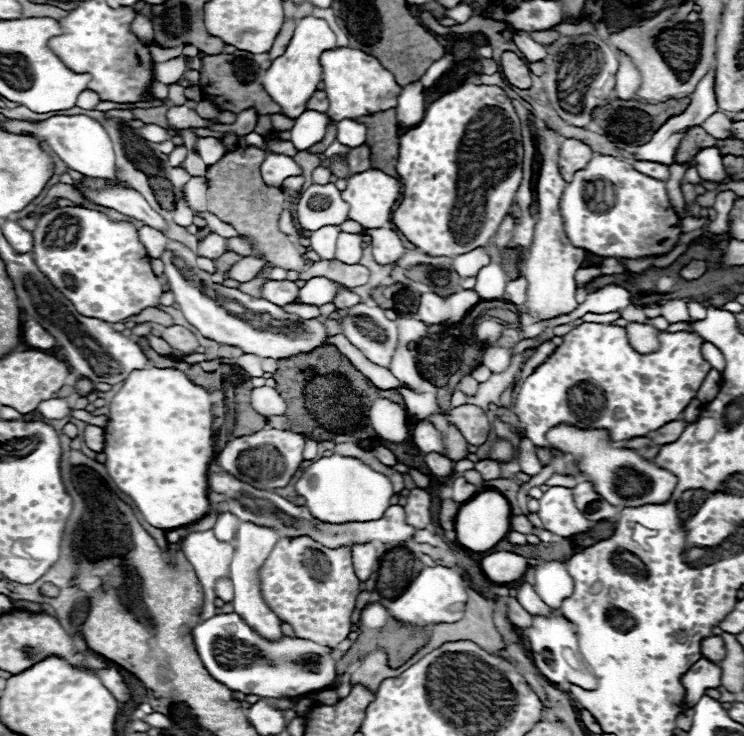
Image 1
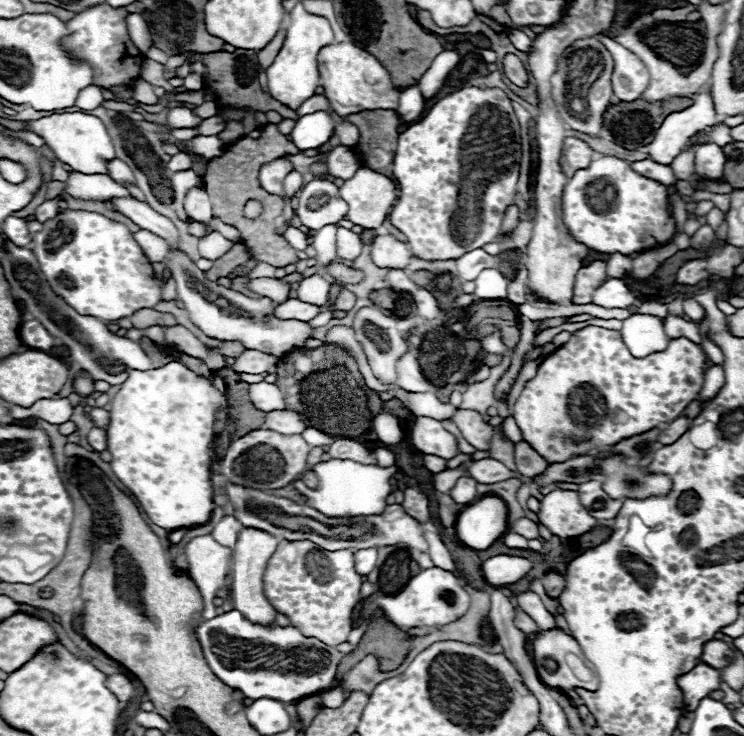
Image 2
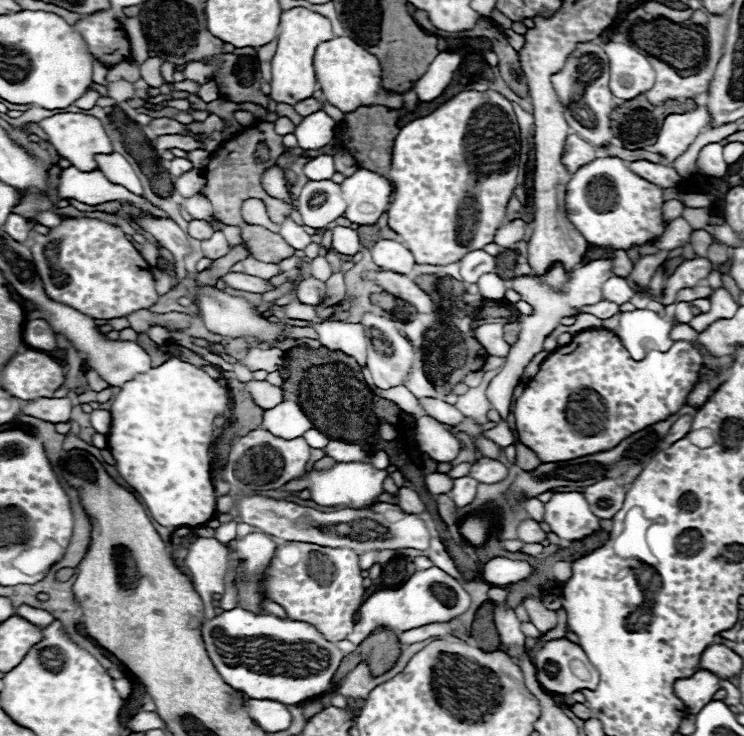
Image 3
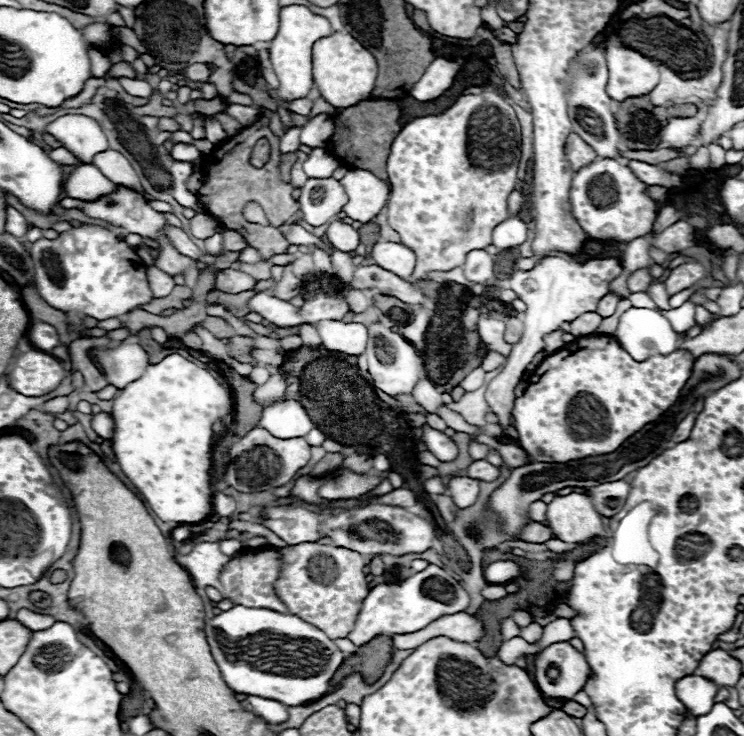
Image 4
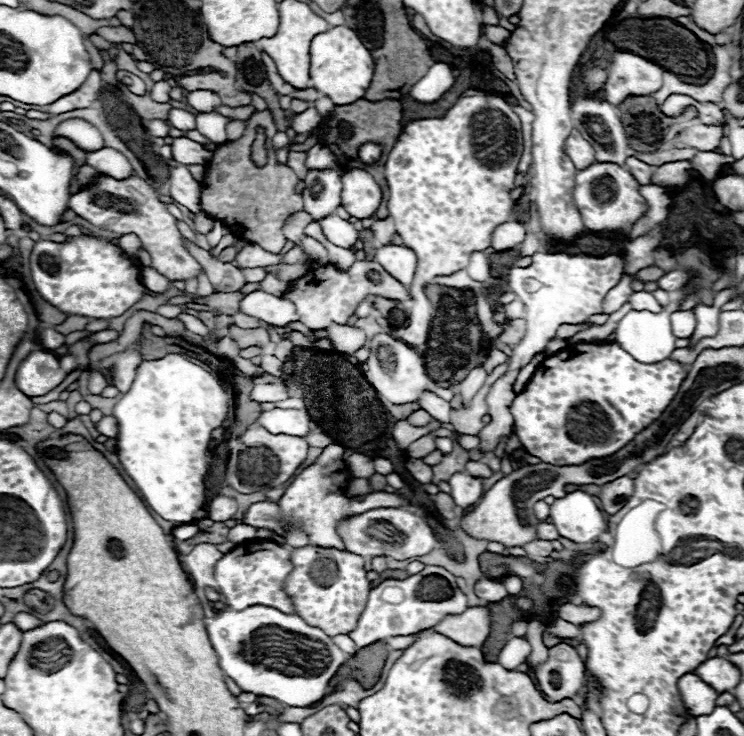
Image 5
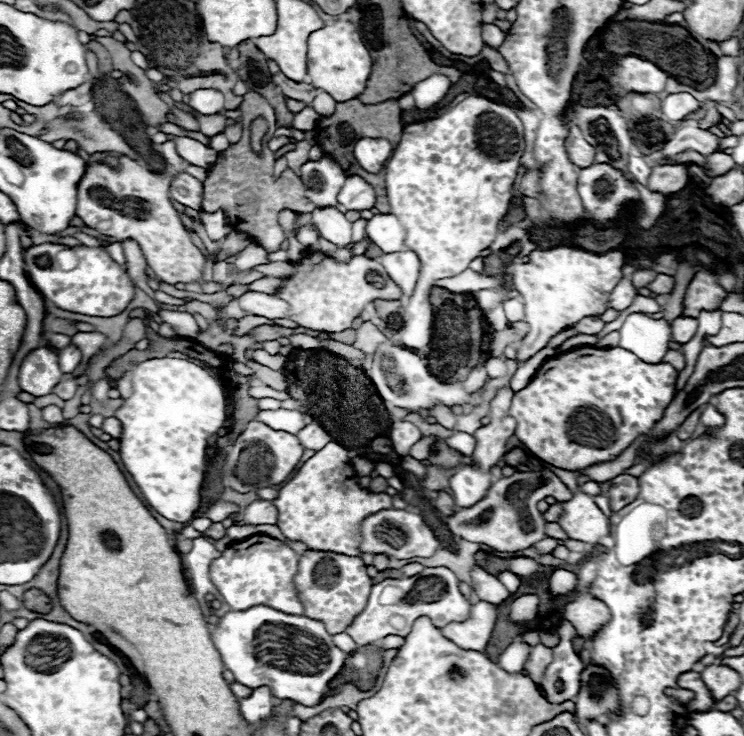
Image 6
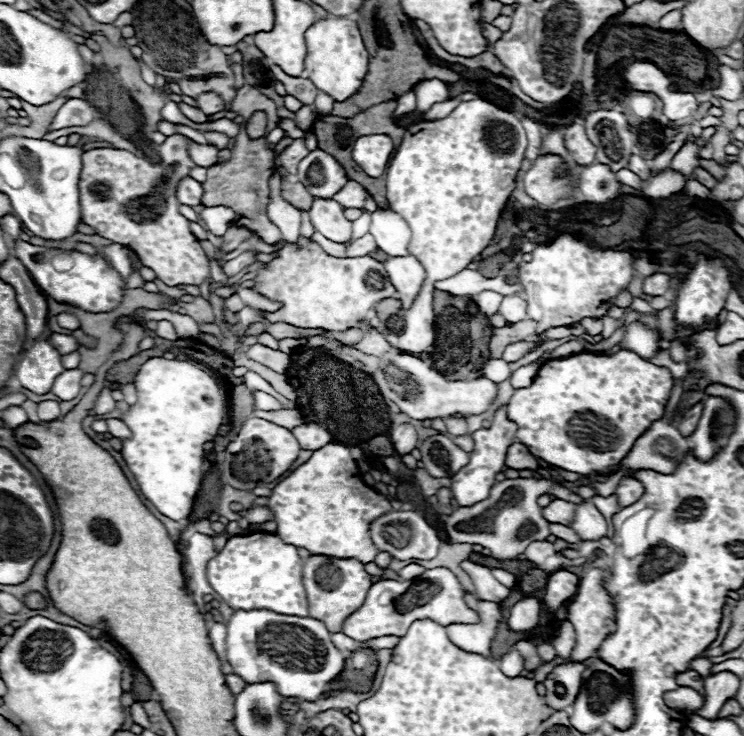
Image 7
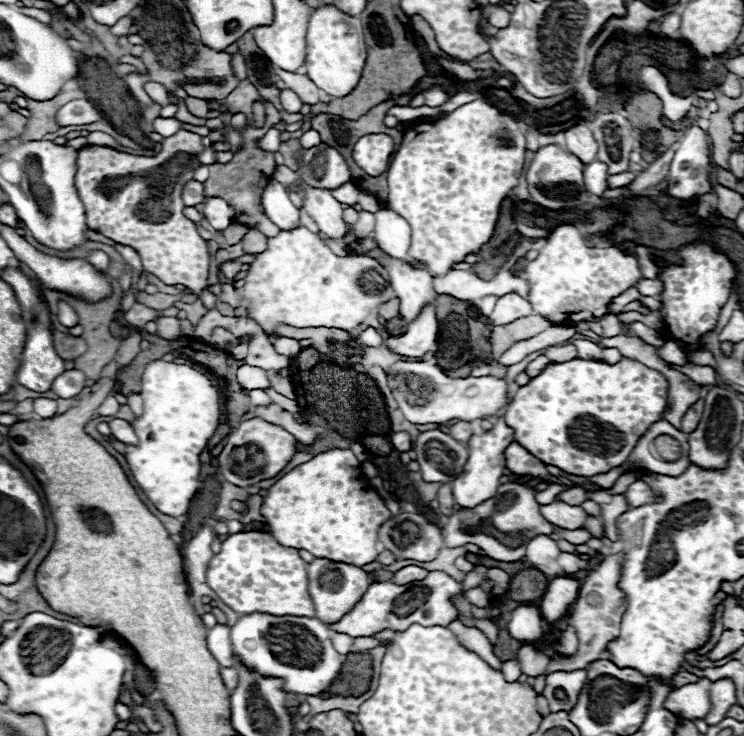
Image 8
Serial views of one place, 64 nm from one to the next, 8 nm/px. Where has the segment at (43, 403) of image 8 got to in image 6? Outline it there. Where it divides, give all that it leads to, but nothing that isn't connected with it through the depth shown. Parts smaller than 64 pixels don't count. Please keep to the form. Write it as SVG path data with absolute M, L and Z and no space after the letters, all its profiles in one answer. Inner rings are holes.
M48 406L48 408L44 408L44 410L42 410L42 418L44 418L46 422L50 422L52 426L64 422L64 418L62 418L62 410L56 408L56 406Z

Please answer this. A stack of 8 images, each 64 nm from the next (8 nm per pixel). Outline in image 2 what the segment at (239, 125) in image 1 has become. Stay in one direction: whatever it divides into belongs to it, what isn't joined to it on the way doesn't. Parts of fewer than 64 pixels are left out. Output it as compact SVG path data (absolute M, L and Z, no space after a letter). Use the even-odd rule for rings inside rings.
M208 118L208 120L202 120L202 124L196 128L200 134L206 134L206 136L210 136L210 134L220 134L222 130L224 130L224 122L220 120L220 118Z

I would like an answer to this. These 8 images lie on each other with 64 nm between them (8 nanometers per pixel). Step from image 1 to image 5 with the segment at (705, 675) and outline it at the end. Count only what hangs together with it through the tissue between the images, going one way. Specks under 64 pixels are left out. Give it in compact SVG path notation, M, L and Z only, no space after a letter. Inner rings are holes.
M684 674L678 680L678 692L692 716L702 716L704 712L712 712L712 708L716 706L714 700L718 692L696 674Z

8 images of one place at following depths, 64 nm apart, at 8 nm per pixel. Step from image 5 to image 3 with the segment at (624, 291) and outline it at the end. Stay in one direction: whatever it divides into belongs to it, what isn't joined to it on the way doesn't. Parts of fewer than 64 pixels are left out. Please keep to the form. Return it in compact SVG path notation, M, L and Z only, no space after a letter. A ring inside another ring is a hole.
M598 302L598 304L592 304L592 306L586 306L586 308L582 308L582 310L578 310L576 314L594 314L596 318L600 318L600 320L606 320L606 318L612 318L614 314L618 314L620 310L618 310L618 306L614 304L614 302Z

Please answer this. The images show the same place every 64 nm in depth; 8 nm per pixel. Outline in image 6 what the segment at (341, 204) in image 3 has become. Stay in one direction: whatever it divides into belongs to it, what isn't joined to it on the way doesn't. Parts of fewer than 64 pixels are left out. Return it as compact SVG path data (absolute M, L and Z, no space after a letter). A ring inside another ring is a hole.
M326 156L320 162L306 162L300 178L306 188L306 198L316 208L326 208L338 204L336 196L344 186L346 172L330 156Z

